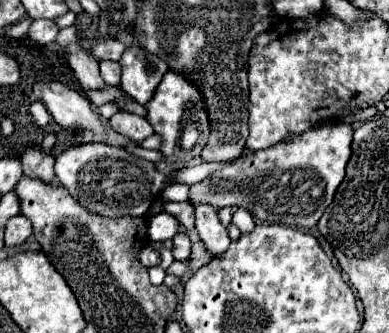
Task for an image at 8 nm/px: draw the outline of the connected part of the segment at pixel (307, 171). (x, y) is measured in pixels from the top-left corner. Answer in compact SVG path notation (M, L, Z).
M339 121L333 125L311 127L305 133L295 135L295 139L281 141L263 151L247 151L203 181L193 183L189 201L193 205L205 203L215 209L237 205L265 223L315 227L345 177L345 167L351 157L351 139L351 125Z

